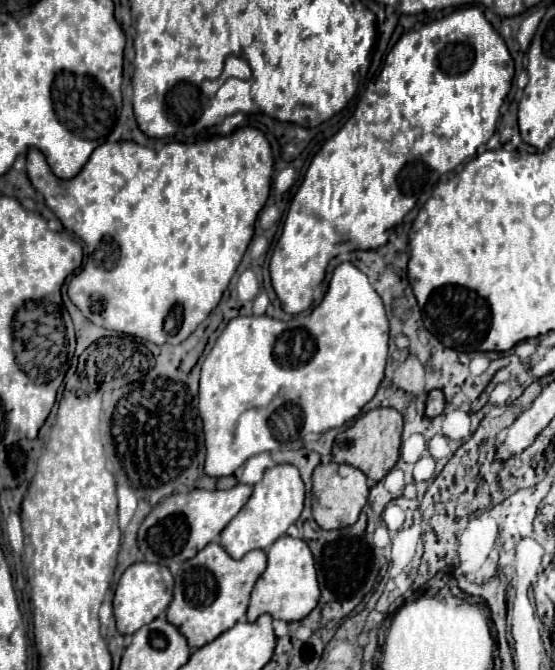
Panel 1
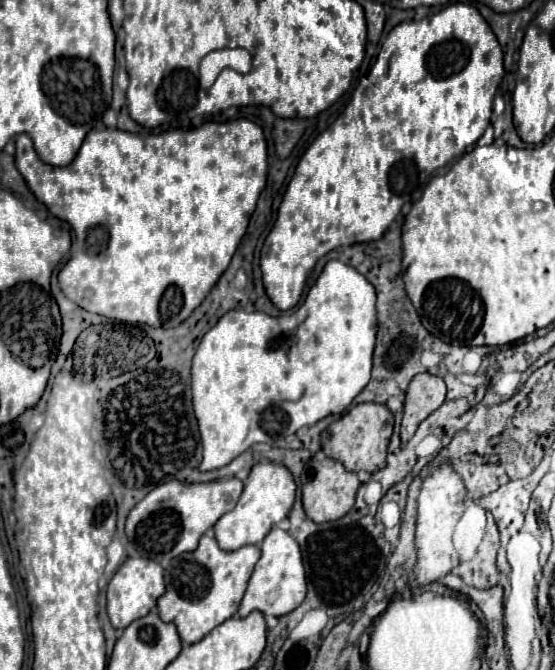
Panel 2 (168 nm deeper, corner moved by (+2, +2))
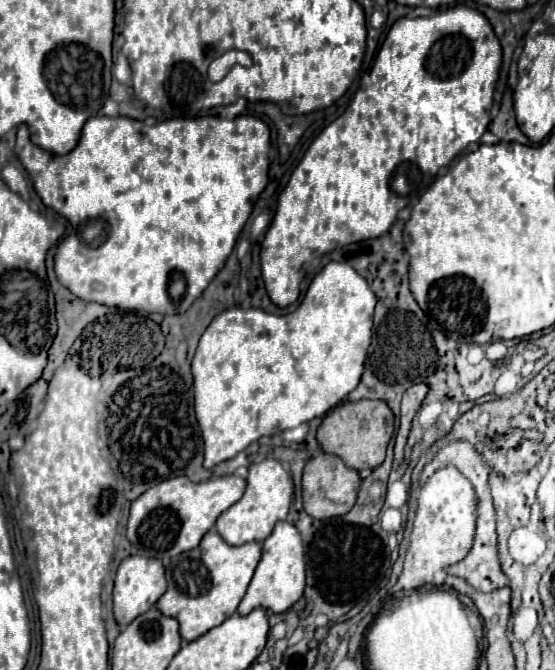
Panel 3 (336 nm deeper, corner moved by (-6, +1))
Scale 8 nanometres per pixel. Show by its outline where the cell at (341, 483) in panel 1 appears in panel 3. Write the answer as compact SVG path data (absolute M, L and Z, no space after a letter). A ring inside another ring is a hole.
M319 454L315 458L311 458L305 468L303 468L303 508L309 516L323 520L323 518L335 518L335 516L343 516L347 514L355 500L357 500L357 492L359 492L359 472L351 470L343 464L341 458L337 458L335 454Z

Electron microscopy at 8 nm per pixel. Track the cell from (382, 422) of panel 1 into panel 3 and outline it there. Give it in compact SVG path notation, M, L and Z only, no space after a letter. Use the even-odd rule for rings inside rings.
M345 400L335 406L317 428L317 440L323 452L337 454L349 468L377 468L385 460L387 444L393 436L393 412L383 400Z

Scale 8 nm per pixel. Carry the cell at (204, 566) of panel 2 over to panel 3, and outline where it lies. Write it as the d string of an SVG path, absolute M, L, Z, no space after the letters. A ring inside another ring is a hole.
M211 528L197 548L171 558L167 566L167 592L157 600L157 608L175 620L179 620L179 632L185 642L197 640L207 630L219 626L225 618L233 616L245 586L249 586L253 570L261 560L261 546L247 542L243 546L229 546Z

